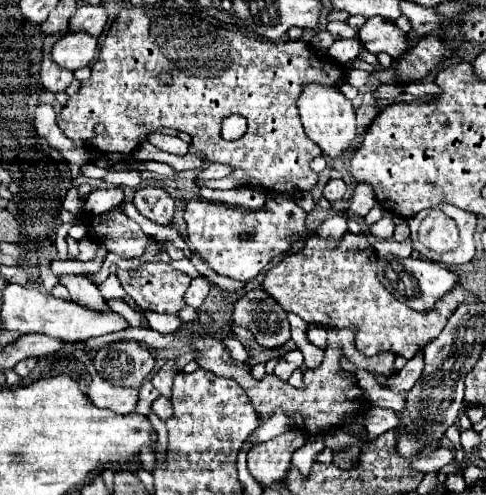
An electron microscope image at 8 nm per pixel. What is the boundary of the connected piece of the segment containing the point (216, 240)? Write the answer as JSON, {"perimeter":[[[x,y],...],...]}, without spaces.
{"perimeter":[[[279,198],[279,210],[275,212],[267,208],[243,210],[219,202],[189,200],[183,218],[191,250],[201,256],[213,272],[241,282],[253,280],[273,258],[289,252],[301,234],[307,238],[303,210],[295,204],[295,216],[289,216],[289,204],[285,204],[283,198]]]}

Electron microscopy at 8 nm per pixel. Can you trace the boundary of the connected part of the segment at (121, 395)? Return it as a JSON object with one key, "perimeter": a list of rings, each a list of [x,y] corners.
{"perimeter":[[[77,349],[74,354],[87,366],[88,372],[91,373],[91,384],[89,384],[87,390],[85,390],[85,396],[89,398],[89,402],[93,402],[97,408],[113,410],[115,414],[135,412],[137,394],[139,394],[137,388],[111,386],[109,382],[105,382],[105,380],[97,374],[93,361],[86,351]]]}

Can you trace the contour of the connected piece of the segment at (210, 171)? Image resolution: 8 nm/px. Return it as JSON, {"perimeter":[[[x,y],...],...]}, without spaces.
{"perimeter":[[[207,164],[203,170],[195,172],[195,176],[199,180],[211,180],[211,178],[219,180],[219,178],[229,176],[229,174],[231,174],[231,166],[221,166],[221,164]]]}

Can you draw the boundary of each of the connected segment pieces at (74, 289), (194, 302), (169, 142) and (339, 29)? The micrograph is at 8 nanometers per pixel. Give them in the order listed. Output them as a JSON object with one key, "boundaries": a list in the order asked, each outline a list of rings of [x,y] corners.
{"boundaries":[[[[61,274],[59,276],[59,284],[63,284],[69,290],[73,302],[81,302],[81,306],[87,306],[87,308],[99,310],[99,312],[107,312],[109,310],[105,300],[103,300],[103,296],[97,290],[97,286],[91,280],[87,280],[85,276]]],[[[199,276],[199,278],[193,278],[189,290],[185,292],[185,304],[191,306],[191,308],[199,308],[203,304],[203,300],[207,298],[209,294],[209,280],[205,276]]],[[[155,132],[155,134],[151,134],[151,136],[149,136],[149,142],[151,142],[153,146],[157,146],[159,150],[169,152],[169,154],[185,156],[185,154],[189,152],[189,144],[187,144],[187,142],[183,142],[183,140],[181,140],[181,138],[177,138],[177,136],[165,136],[165,134]]],[[[331,22],[327,26],[327,30],[333,32],[333,36],[337,36],[337,38],[353,38],[353,36],[357,36],[357,30],[347,26],[345,22]]]]}

